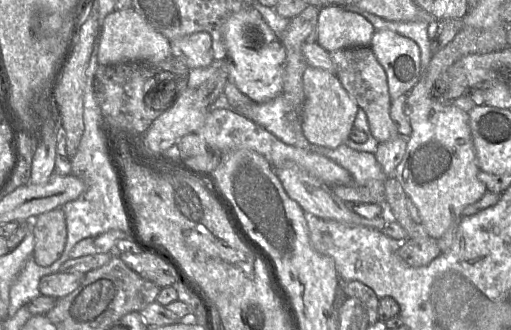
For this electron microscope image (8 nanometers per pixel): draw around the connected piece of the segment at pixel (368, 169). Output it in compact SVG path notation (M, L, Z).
M301 119L296 126L295 144L290 144L319 155L325 156L346 169L353 177L356 185L366 185L373 180L385 182L387 176L375 158L375 154L358 152L348 147L346 143L331 149L311 145L301 131Z

